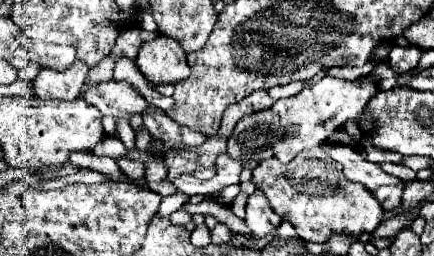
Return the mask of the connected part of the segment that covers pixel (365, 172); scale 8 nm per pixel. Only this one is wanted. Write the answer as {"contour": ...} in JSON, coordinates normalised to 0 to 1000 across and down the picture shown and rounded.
{"contour":[[[744,559],[744,590],[790,652],[790,684],[804,707],[823,707],[823,715],[841,723],[850,746],[864,746],[878,723],[933,723],[933,707],[878,668],[878,652],[869,637],[846,629],[809,566]]]}

